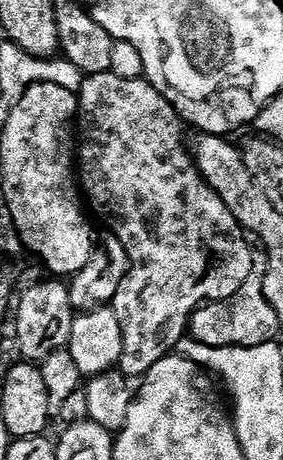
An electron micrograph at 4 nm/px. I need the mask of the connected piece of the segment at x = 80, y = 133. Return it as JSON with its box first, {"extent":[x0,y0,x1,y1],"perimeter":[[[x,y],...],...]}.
{"extent":[67,73,253,377],"perimeter":[[[102,73],[85,75],[78,83],[78,87],[68,92],[67,97],[69,100],[69,167],[73,172],[73,178],[69,183],[69,194],[76,212],[88,224],[91,222],[94,230],[101,231],[104,240],[115,240],[124,252],[126,260],[125,275],[121,290],[117,295],[119,300],[113,304],[113,310],[117,317],[117,350],[123,355],[119,358],[118,366],[123,374],[128,377],[134,377],[134,375],[142,377],[147,374],[148,369],[154,363],[172,354],[177,342],[189,335],[190,318],[196,308],[201,307],[208,301],[225,300],[228,298],[229,293],[240,292],[244,282],[252,278],[253,271],[251,271],[246,255],[237,250],[237,245],[233,239],[235,238],[233,224],[230,216],[225,212],[224,206],[220,206],[220,202],[217,201],[217,197],[214,196],[213,192],[210,192],[199,179],[197,173],[193,173],[191,170],[185,146],[185,128],[173,116],[169,105],[153,89],[146,87],[143,79],[115,81],[113,77]]]}

